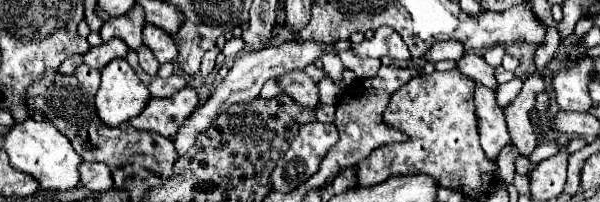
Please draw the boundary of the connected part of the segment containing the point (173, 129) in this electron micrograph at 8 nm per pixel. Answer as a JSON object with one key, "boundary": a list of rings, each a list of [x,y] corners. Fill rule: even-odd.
{"boundary":[[[186,86],[170,98],[150,98],[146,108],[136,118],[130,118],[128,124],[132,124],[138,130],[158,132],[160,136],[174,140],[178,128],[194,112],[196,106],[198,94],[194,88]]]}

